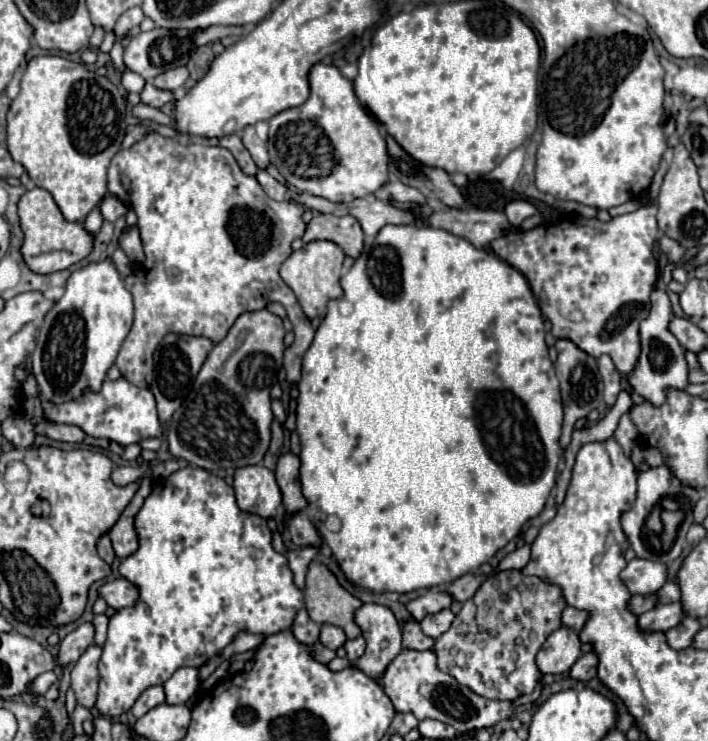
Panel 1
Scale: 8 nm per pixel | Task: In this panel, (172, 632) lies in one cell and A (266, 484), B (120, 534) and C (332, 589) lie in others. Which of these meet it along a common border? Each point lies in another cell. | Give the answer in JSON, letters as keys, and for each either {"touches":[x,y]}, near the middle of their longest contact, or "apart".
{"A":{"touches":[244,510]},"B":{"touches":[137,547]},"C":{"touches":[303,599]}}

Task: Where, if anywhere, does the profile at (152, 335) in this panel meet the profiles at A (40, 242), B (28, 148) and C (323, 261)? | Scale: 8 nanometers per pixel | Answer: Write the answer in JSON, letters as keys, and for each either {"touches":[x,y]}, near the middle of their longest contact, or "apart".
{"A":"apart","B":{"touches":[108,168]},"C":{"touches":[291,288]}}

